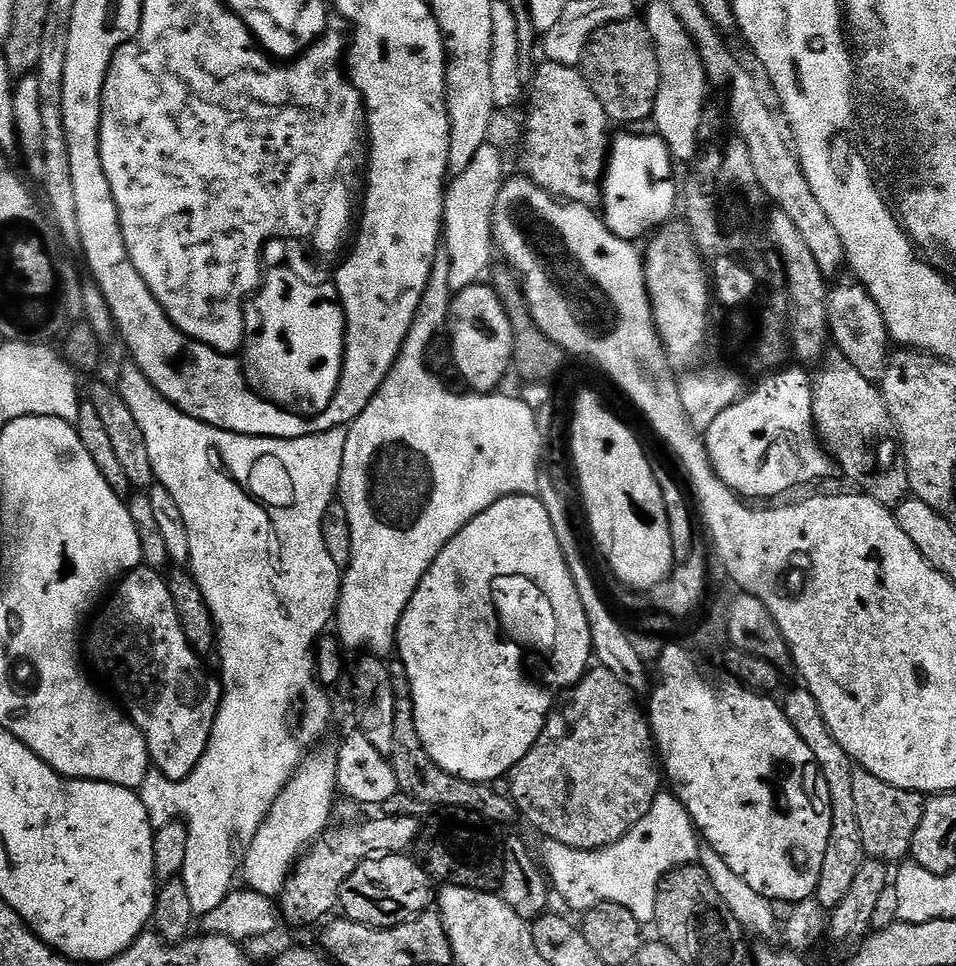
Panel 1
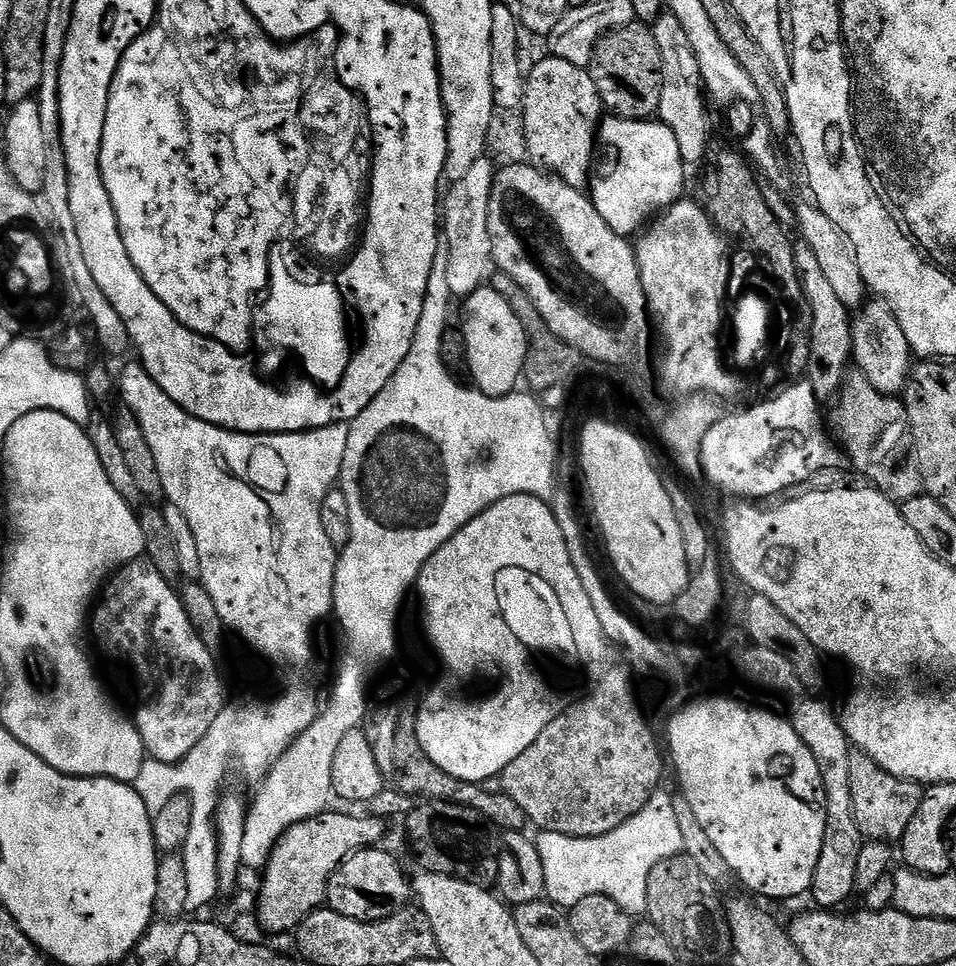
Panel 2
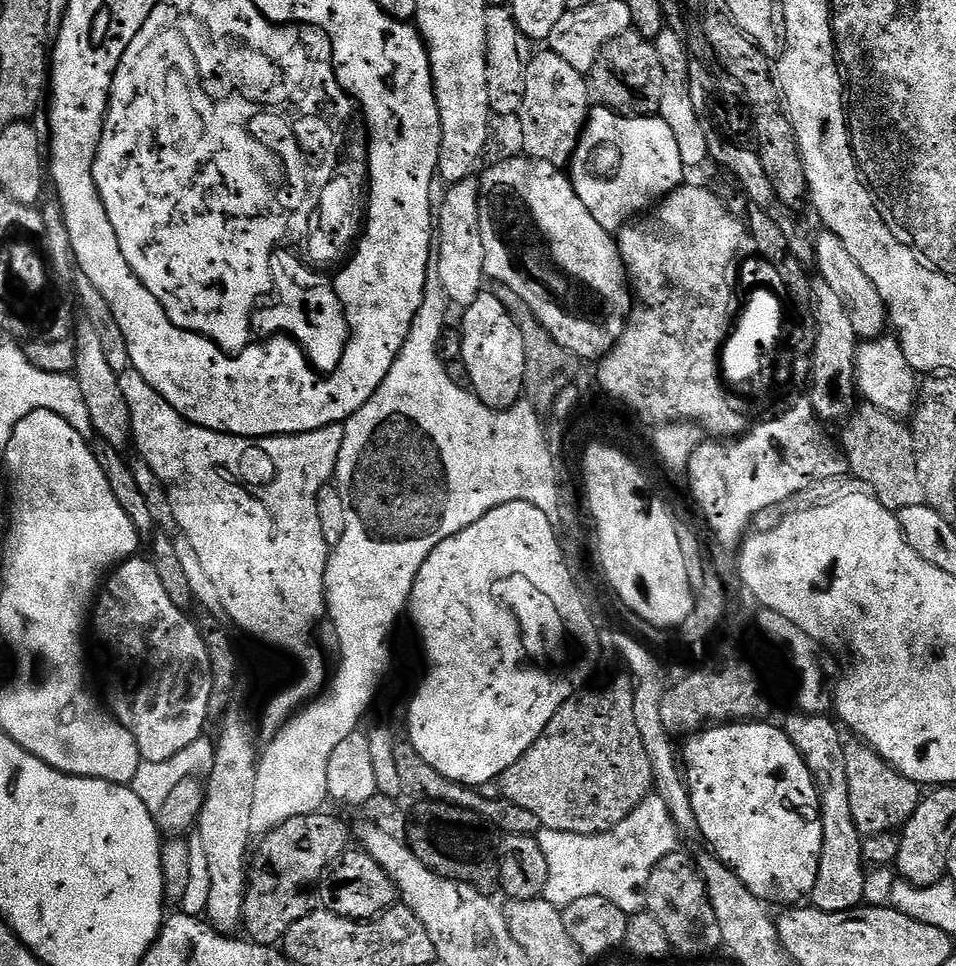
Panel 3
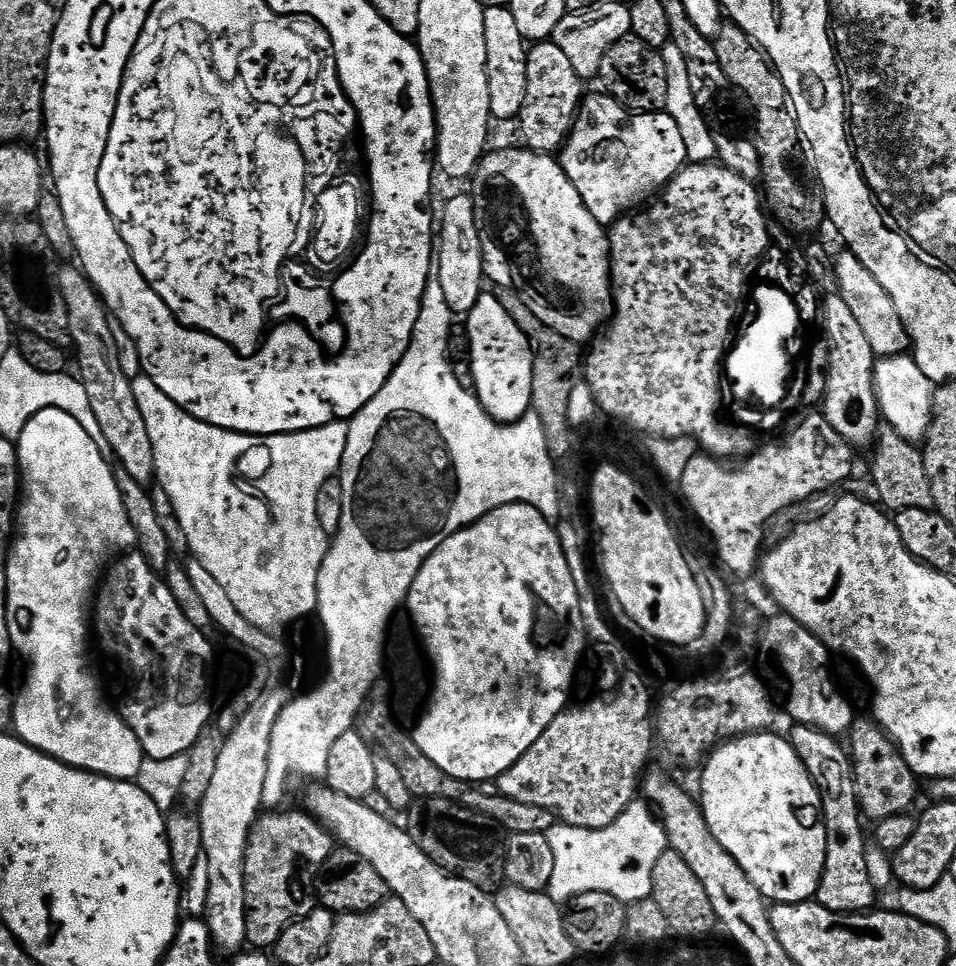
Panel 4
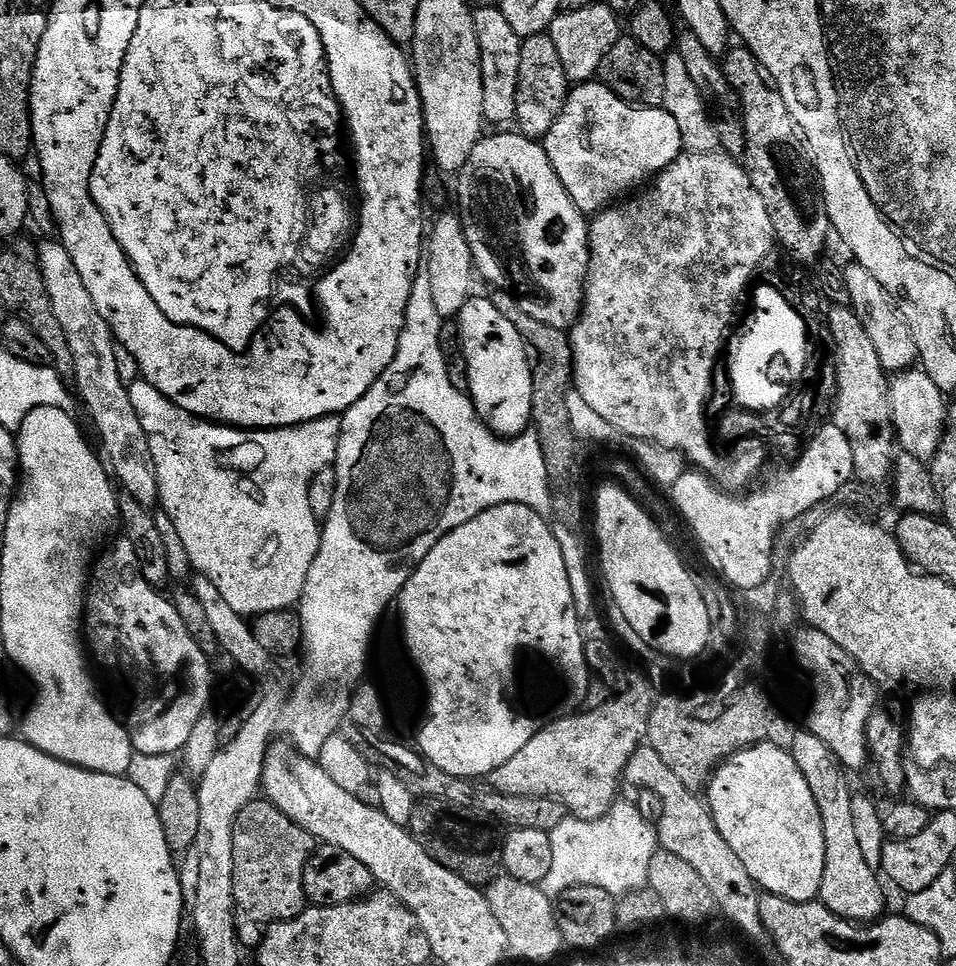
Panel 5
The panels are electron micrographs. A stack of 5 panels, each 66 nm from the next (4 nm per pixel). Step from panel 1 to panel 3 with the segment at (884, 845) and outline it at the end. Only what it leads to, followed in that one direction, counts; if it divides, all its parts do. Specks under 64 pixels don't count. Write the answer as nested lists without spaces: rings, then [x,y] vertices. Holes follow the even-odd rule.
[[[845,739],[844,753],[846,754],[846,786],[850,790],[850,814],[854,814],[854,822],[858,826],[861,837],[903,829],[906,821],[914,814],[914,810],[918,810],[922,799],[921,785],[906,778],[894,766],[890,766],[890,762],[882,758],[882,754],[878,754],[875,748],[871,748],[862,739]]]

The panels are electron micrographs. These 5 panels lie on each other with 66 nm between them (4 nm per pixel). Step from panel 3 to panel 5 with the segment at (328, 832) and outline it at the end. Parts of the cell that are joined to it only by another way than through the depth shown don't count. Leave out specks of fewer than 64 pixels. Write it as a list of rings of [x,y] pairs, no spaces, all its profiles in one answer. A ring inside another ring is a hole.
[[[255,798],[242,810],[234,832],[234,898],[237,938],[245,949],[259,949],[273,924],[304,913],[304,871],[317,847],[311,834],[266,798]]]

